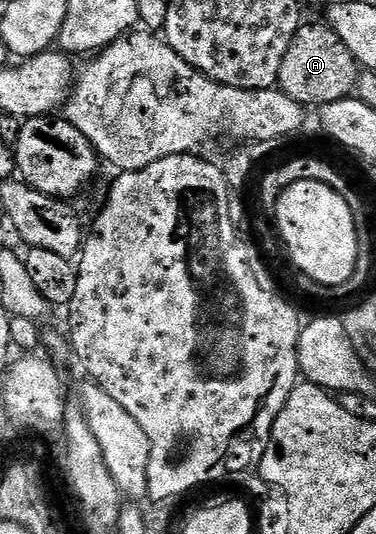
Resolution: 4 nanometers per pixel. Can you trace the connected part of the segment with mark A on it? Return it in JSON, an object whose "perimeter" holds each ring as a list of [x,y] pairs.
{"perimeter":[[[302,23],[294,39],[290,39],[290,47],[286,47],[278,88],[300,105],[319,107],[353,96],[357,76],[358,66],[354,55],[350,55],[350,47],[338,39],[336,32],[327,23]]]}

